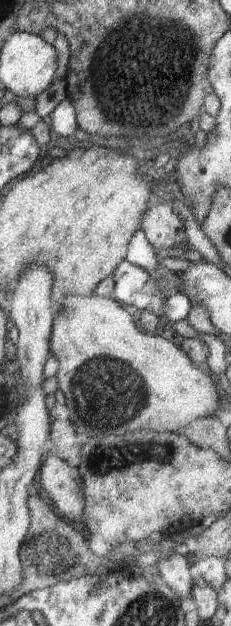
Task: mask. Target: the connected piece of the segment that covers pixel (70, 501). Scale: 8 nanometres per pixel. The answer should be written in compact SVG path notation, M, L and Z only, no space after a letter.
M48 455L39 473L39 482L63 516L84 523L86 512L85 478L60 455Z

